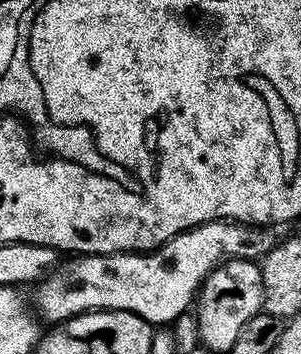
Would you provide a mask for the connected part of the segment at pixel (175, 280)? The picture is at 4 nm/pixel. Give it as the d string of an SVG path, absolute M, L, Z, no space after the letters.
M214 219L208 223L201 224L200 227L190 227L187 231L183 231L177 237L173 237L169 241L165 241L156 247L153 251L144 251L142 253L138 251L118 251L112 255L88 255L86 253L76 254L68 261L60 262L59 266L55 270L49 272L47 276L40 279L38 283L34 284L33 291L35 291L35 303L33 299L33 311L36 316L44 324L58 325L64 323L66 319L73 318L74 315L84 315L87 311L124 311L125 313L133 313L137 317L141 317L147 323L152 325L171 325L174 319L179 319L183 314L188 314L189 308L196 302L199 289L203 285L204 279L207 278L209 273L213 273L213 269L217 269L223 263L226 263L228 259L254 259L256 261L262 260L265 253L269 253L271 247L275 246L277 242L277 235L274 235L274 230L266 227L253 227L245 223L232 223L229 219Z

